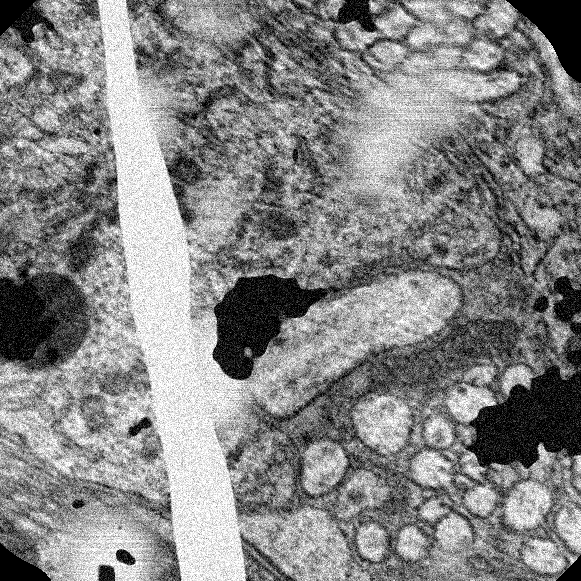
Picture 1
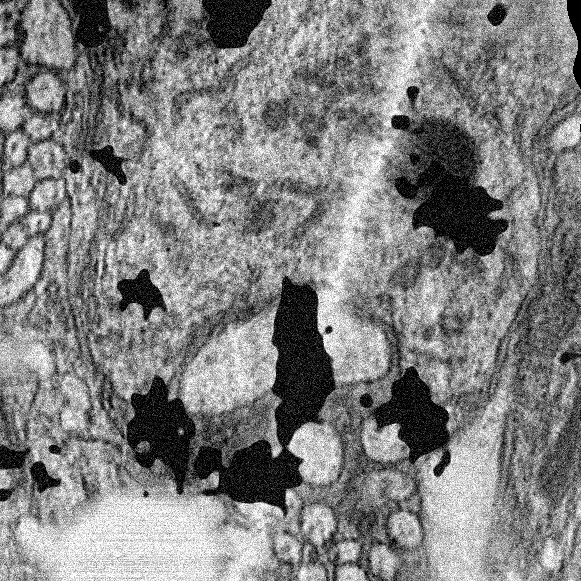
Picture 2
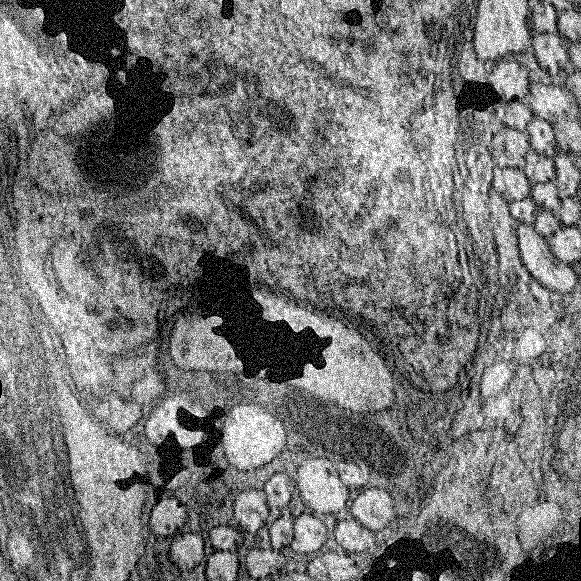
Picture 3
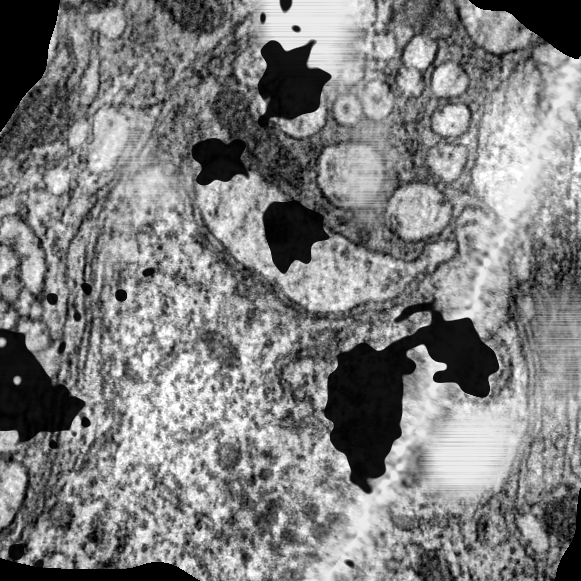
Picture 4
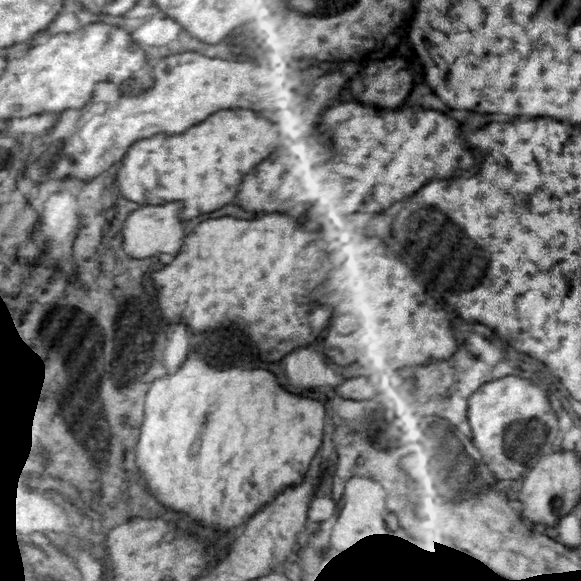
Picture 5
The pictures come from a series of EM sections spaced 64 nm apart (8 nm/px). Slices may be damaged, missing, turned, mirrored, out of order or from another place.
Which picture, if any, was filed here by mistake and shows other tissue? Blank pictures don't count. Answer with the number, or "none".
5

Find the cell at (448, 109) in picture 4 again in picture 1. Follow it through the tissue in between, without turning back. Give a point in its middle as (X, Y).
(373, 542)

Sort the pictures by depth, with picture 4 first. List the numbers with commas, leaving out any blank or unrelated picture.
4, 3, 2, 1

